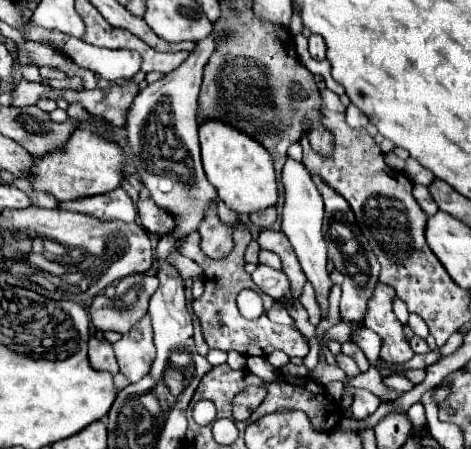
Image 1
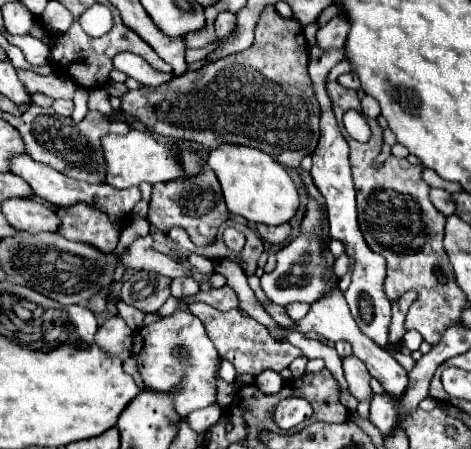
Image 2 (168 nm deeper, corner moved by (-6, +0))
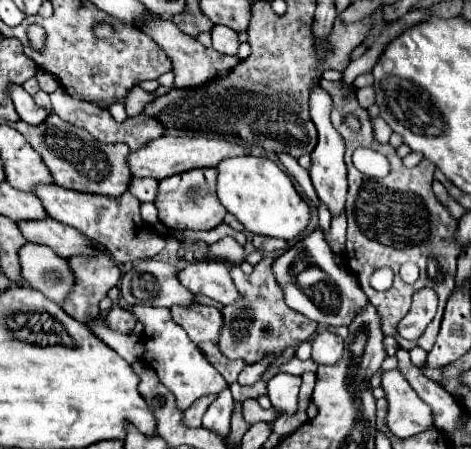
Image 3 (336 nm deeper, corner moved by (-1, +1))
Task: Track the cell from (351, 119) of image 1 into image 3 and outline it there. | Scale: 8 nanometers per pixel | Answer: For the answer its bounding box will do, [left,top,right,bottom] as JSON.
[357,86,375,108]

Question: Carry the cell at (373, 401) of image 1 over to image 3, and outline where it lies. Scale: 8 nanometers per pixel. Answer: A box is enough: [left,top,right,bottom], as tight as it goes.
[311,330,343,364]

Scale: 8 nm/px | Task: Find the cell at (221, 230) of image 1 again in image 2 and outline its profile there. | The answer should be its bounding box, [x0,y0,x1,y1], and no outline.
[148,167,230,247]

